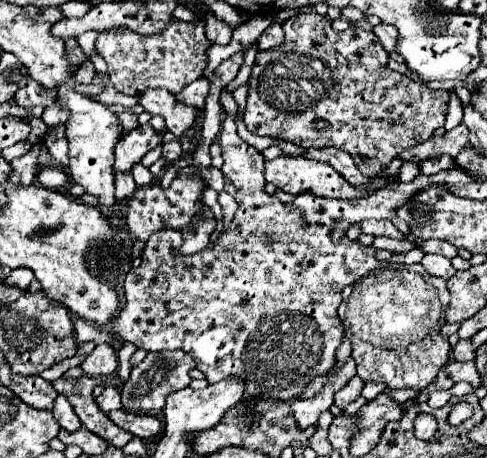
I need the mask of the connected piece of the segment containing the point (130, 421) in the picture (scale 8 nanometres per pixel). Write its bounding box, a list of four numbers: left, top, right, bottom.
[107,409,161,439]

